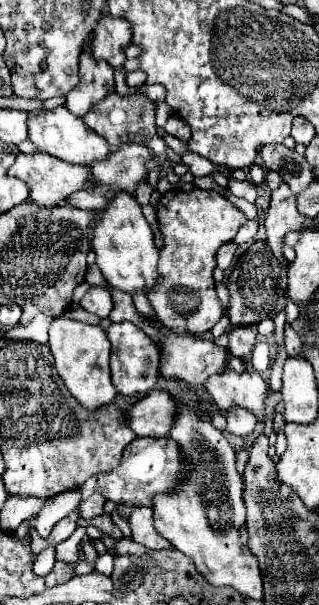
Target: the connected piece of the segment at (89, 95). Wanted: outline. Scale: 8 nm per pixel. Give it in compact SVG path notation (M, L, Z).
M87 50L79 56L79 86L67 94L67 110L85 116L113 88L113 70L107 62L95 60Z

